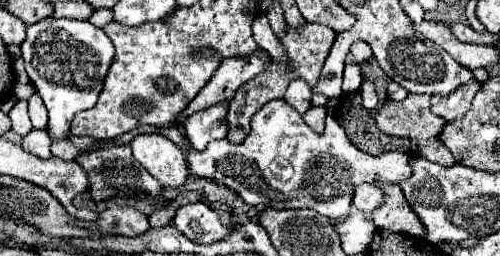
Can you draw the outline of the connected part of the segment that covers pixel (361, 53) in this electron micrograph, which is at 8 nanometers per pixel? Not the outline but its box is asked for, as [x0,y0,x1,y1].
[350,42,372,64]

